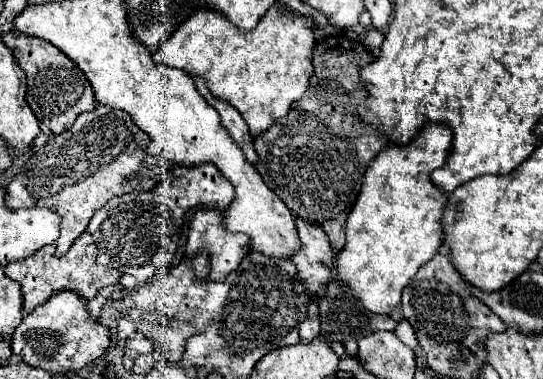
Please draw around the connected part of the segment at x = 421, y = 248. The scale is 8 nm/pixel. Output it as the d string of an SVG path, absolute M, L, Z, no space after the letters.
M427 124L419 132L419 138L411 140L405 146L387 146L379 156L373 158L371 166L365 172L361 192L349 218L345 222L347 244L337 254L337 280L347 288L347 292L359 300L369 312L391 314L401 304L401 292L407 282L417 274L417 270L429 262L443 244L441 216L447 202L447 194L431 184L429 174L435 168L441 168L449 156L451 130L443 124Z

